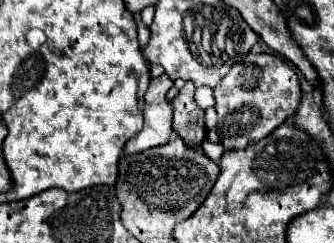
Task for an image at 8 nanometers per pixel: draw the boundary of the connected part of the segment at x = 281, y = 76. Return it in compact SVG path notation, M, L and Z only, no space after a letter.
M246 54L242 62L232 66L232 70L214 88L216 114L218 114L218 136L226 150L242 148L242 138L262 140L276 126L284 124L288 116L294 116L300 104L300 82L296 72L288 66L282 56L276 54Z

